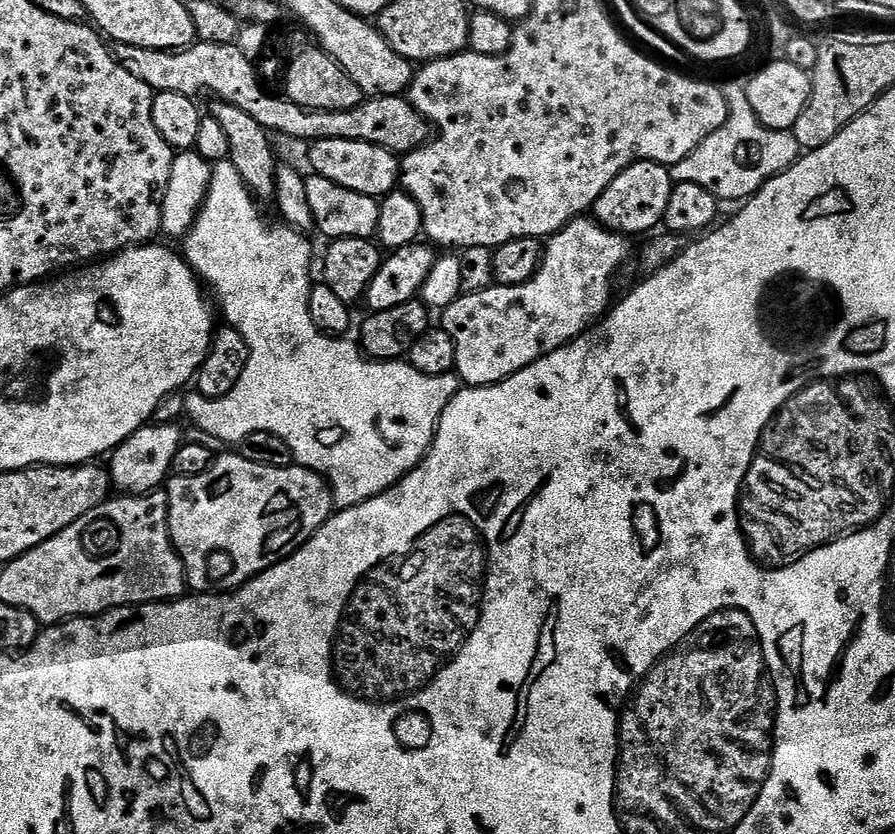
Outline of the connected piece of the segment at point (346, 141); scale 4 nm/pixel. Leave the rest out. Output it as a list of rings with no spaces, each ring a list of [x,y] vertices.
[[[326,138],[315,141],[312,148],[311,171],[322,178],[330,178],[338,186],[346,190],[354,190],[358,194],[383,198],[397,191],[400,184],[401,157],[397,153],[386,150],[382,146],[374,146],[370,142],[358,142],[350,138]]]

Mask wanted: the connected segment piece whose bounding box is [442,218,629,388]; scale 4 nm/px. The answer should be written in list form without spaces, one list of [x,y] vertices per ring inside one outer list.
[[[577,218],[547,241],[540,268],[530,282],[509,288],[491,286],[481,292],[461,294],[442,312],[444,332],[454,338],[455,375],[465,385],[474,388],[497,384],[582,335],[609,311],[613,303],[612,283],[616,280],[616,271],[628,260],[628,244],[629,241],[620,233],[602,227],[595,219]]]

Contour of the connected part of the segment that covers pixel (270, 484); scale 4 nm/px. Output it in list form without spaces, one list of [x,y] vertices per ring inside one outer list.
[[[238,454],[224,455],[217,455],[202,474],[194,478],[172,476],[166,484],[170,538],[184,564],[188,588],[200,594],[228,594],[243,588],[249,580],[294,555],[334,515],[331,487],[317,472],[299,466],[258,466]]]

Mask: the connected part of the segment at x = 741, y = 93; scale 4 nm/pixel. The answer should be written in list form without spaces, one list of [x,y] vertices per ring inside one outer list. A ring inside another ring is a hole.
[[[741,84],[723,85],[724,97],[728,103],[728,120],[706,142],[702,142],[682,162],[671,165],[670,171],[676,184],[682,182],[698,182],[698,186],[706,186],[721,202],[727,200],[747,201],[755,196],[756,191],[767,182],[773,180],[780,172],[795,164],[802,155],[798,138],[791,130],[783,132],[767,128],[754,114],[754,106],[750,106],[747,87]]]

